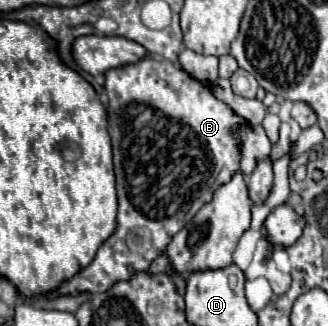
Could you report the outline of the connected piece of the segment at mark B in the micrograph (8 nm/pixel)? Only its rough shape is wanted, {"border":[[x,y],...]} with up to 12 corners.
{"border":[[170,60],[106,72],[118,228],[54,294],[148,270],[238,170]]}

